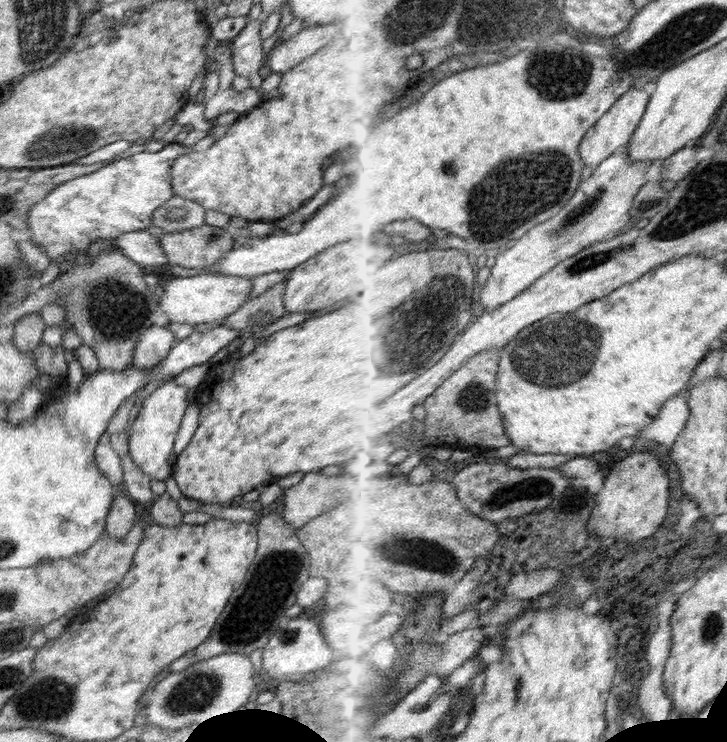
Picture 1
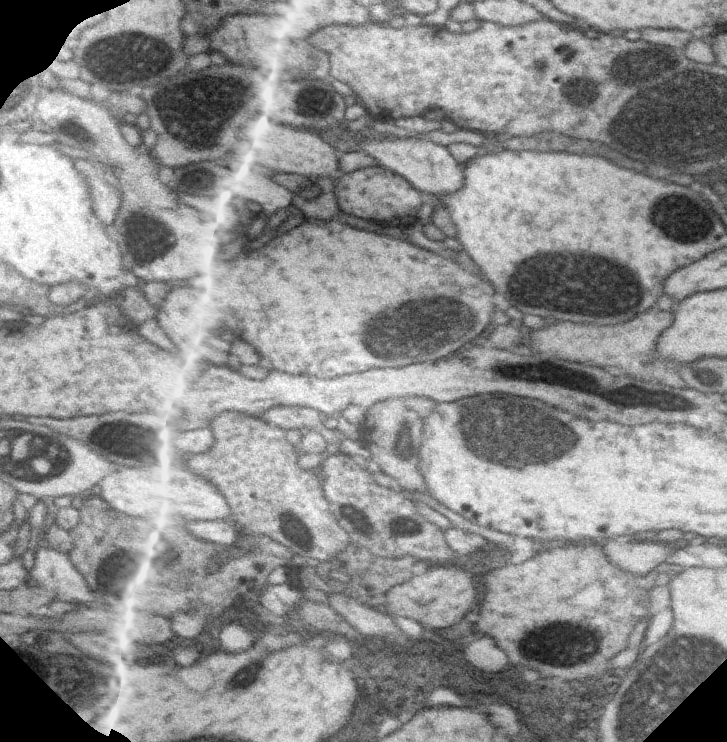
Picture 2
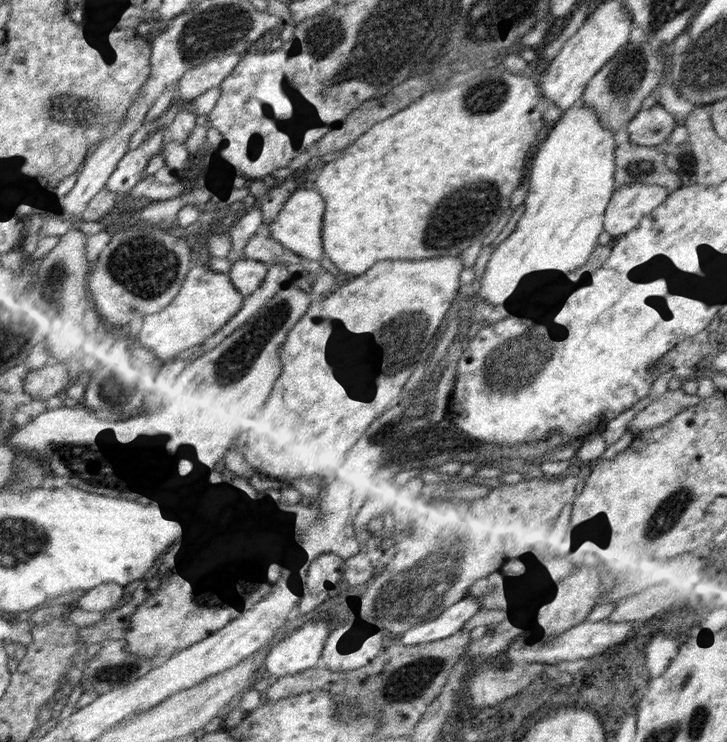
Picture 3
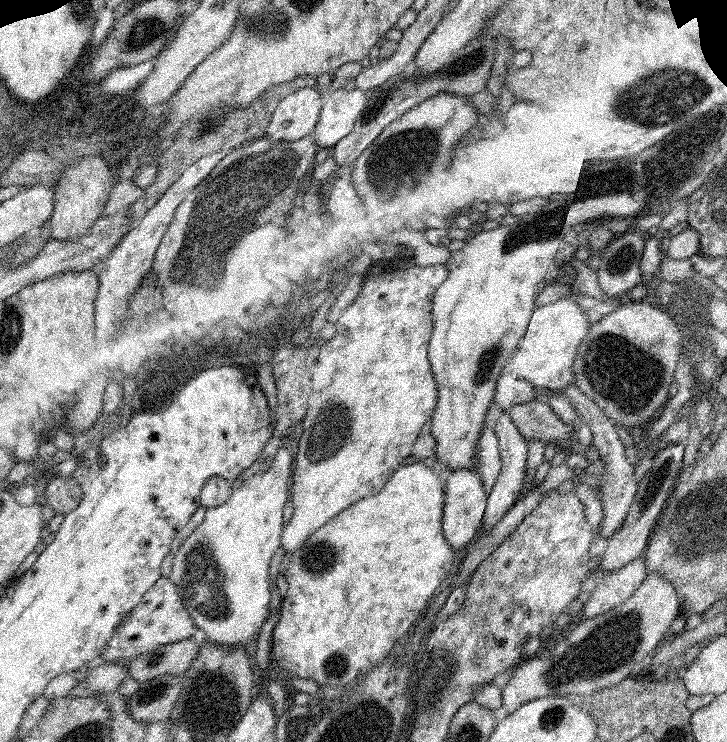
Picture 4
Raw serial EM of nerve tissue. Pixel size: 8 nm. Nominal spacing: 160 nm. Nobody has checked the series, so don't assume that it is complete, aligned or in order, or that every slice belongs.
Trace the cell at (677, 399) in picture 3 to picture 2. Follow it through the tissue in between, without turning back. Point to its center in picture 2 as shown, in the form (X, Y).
(639, 558)

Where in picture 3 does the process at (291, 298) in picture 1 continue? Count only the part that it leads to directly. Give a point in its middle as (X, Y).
(247, 274)

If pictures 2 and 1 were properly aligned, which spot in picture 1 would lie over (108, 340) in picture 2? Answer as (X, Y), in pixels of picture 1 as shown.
(172, 553)

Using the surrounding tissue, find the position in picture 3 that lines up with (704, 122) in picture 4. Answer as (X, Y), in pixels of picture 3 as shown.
(0, 504)

